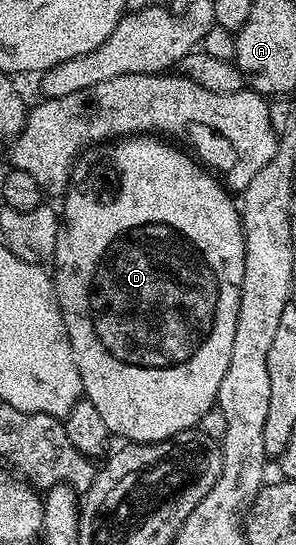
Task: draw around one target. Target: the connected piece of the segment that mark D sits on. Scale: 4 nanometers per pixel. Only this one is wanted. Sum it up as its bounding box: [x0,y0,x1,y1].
[52,135,245,442]

